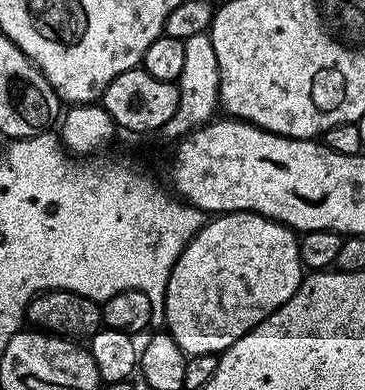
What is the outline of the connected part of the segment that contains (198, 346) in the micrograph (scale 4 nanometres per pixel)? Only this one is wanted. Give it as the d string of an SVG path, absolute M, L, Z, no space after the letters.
M232 211L220 214L212 219L215 219L212 223L211 220L204 222L200 231L191 238L189 245L177 257L177 261L169 273L167 288L163 291L161 314L167 318L166 334L171 335L173 341L177 341L177 345L183 350L184 355L188 357L215 354L215 356L218 356L220 353L228 351L239 339L247 338L247 335L258 323L279 312L281 305L285 305L285 301L289 301L289 297L293 297L293 293L297 293L297 289L305 281L305 268L299 256L299 240L296 232L292 231L290 227L287 227L284 223L277 222L275 219L267 219L263 215L255 215L251 211Z

